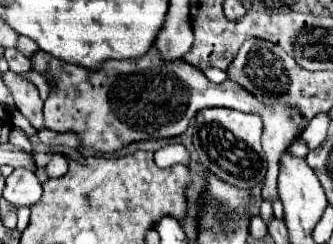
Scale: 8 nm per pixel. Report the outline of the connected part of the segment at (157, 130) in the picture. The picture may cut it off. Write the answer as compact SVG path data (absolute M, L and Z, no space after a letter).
M156 45L138 57L126 61L104 61L100 69L86 69L82 65L72 65L58 61L56 57L38 51L32 61L32 71L44 75L50 85L48 99L44 101L46 129L52 131L76 131L84 147L92 147L100 153L112 153L132 141L174 137L186 131L190 119L204 107L230 107L244 113L254 113L264 121L262 147L268 161L268 173L262 187L264 201L278 201L278 163L280 153L290 147L294 139L300 137L306 117L298 113L292 105L266 105L250 91L242 89L238 83L226 79L224 83L212 83L202 69L186 63L184 59L166 61L162 59Z

